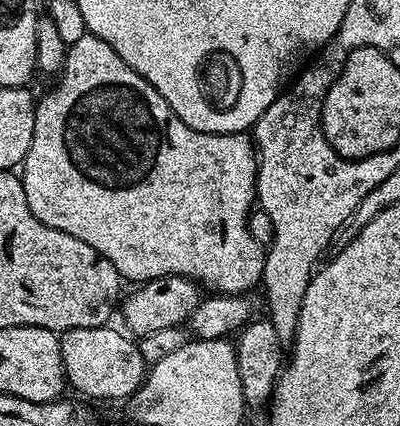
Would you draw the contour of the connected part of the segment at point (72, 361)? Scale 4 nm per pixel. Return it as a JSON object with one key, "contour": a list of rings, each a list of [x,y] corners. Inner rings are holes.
{"contour":[[[107,324],[96,328],[76,328],[61,335],[66,381],[71,391],[74,389],[76,393],[83,394],[78,395],[83,399],[103,398],[106,402],[113,398],[127,400],[137,392],[146,378],[148,364],[142,359],[138,342],[121,329],[113,330],[112,327]]]}

